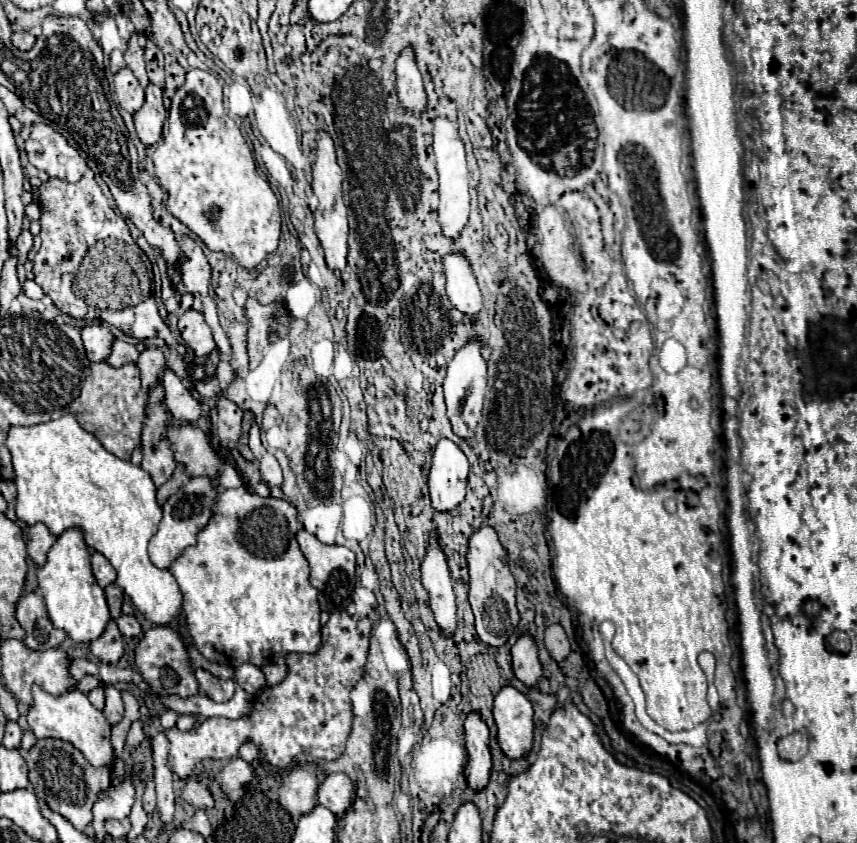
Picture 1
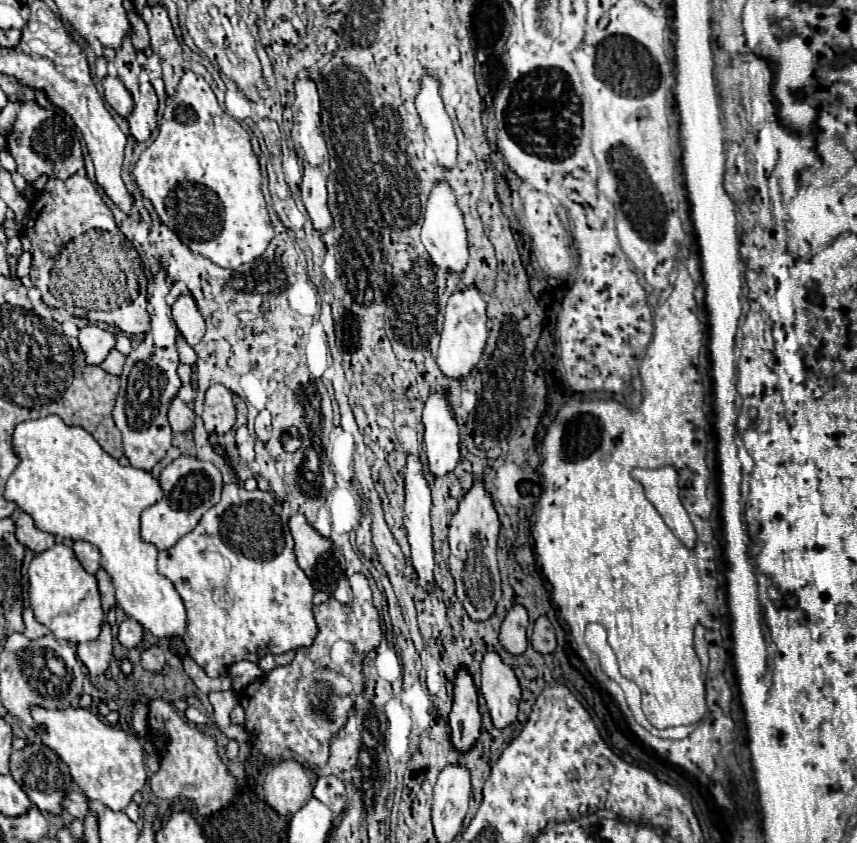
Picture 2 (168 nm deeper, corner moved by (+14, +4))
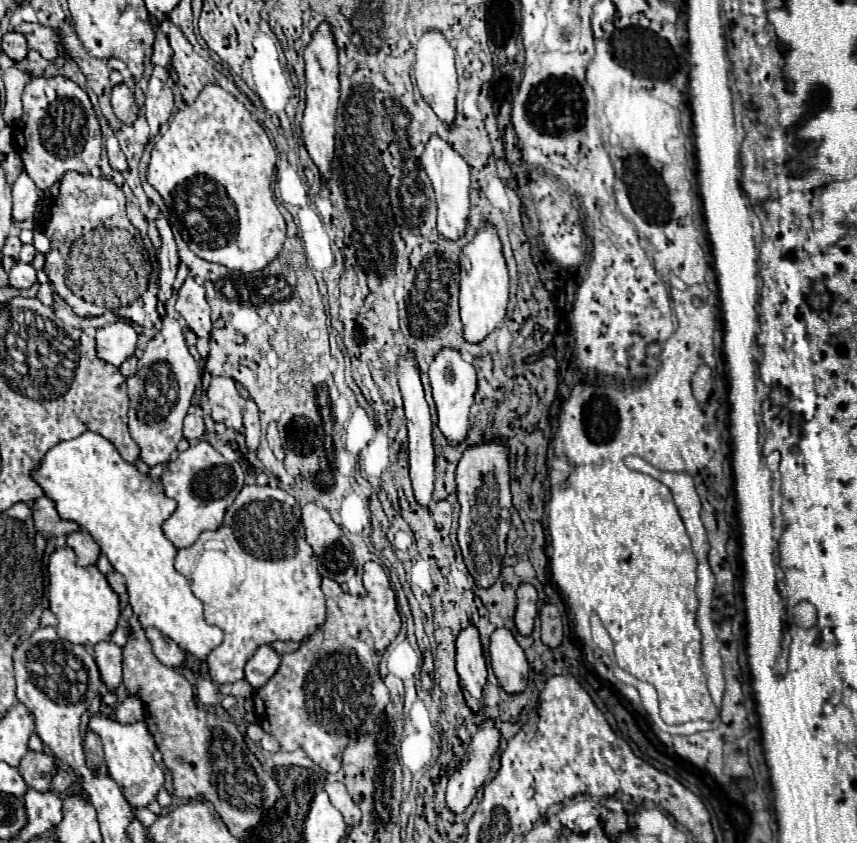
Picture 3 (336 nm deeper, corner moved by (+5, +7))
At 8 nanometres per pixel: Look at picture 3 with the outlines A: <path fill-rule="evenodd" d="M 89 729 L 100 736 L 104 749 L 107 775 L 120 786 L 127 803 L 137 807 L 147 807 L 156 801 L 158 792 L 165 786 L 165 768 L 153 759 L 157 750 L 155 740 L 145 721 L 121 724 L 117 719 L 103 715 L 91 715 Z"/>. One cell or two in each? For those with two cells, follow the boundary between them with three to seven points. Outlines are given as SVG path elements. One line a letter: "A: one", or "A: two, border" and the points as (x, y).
A: one

